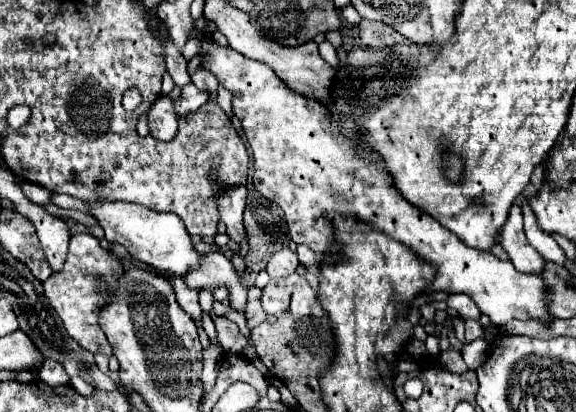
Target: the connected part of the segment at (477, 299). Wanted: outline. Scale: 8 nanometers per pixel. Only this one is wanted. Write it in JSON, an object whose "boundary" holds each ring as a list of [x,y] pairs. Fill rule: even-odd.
{"boundary":[[[201,38],[201,50],[207,52],[201,66],[207,66],[213,74],[217,74],[219,82],[235,94],[233,98],[233,114],[239,118],[243,126],[243,134],[247,136],[247,142],[253,152],[253,184],[255,188],[271,202],[279,204],[285,212],[285,220],[289,224],[289,236],[297,244],[309,246],[313,252],[327,252],[335,250],[333,240],[333,226],[331,216],[335,212],[351,212],[359,220],[375,226],[383,234],[399,240],[407,248],[411,248],[415,254],[419,254],[423,260],[431,262],[437,270],[437,278],[427,288],[427,294],[433,290],[443,290],[447,294],[467,294],[473,298],[477,308],[491,318],[493,326],[505,326],[509,320],[539,320],[543,324],[551,324],[553,316],[549,314],[547,304],[547,284],[541,276],[533,274],[519,274],[511,262],[503,262],[495,258],[491,252],[475,250],[469,246],[463,246],[449,230],[445,230],[439,222],[435,222],[429,214],[423,214],[419,208],[409,206],[405,198],[395,190],[391,184],[391,176],[383,170],[383,162],[371,154],[363,152],[359,154],[353,146],[353,142],[347,142],[345,138],[339,138],[339,130],[327,122],[327,114],[323,114],[323,106],[315,102],[313,98],[301,96],[293,90],[289,90],[271,68],[267,68],[261,62],[255,62],[251,58],[245,58],[243,54],[221,48],[211,38]]]}

